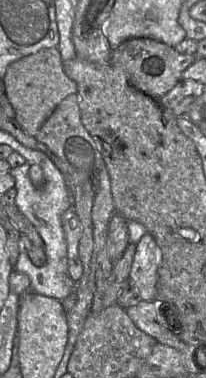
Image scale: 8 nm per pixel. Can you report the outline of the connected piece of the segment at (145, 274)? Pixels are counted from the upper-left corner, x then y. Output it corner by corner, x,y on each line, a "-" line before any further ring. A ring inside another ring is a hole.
150,233
144,234
136,244
129,280
132,281
141,300
153,301
157,298
160,249

